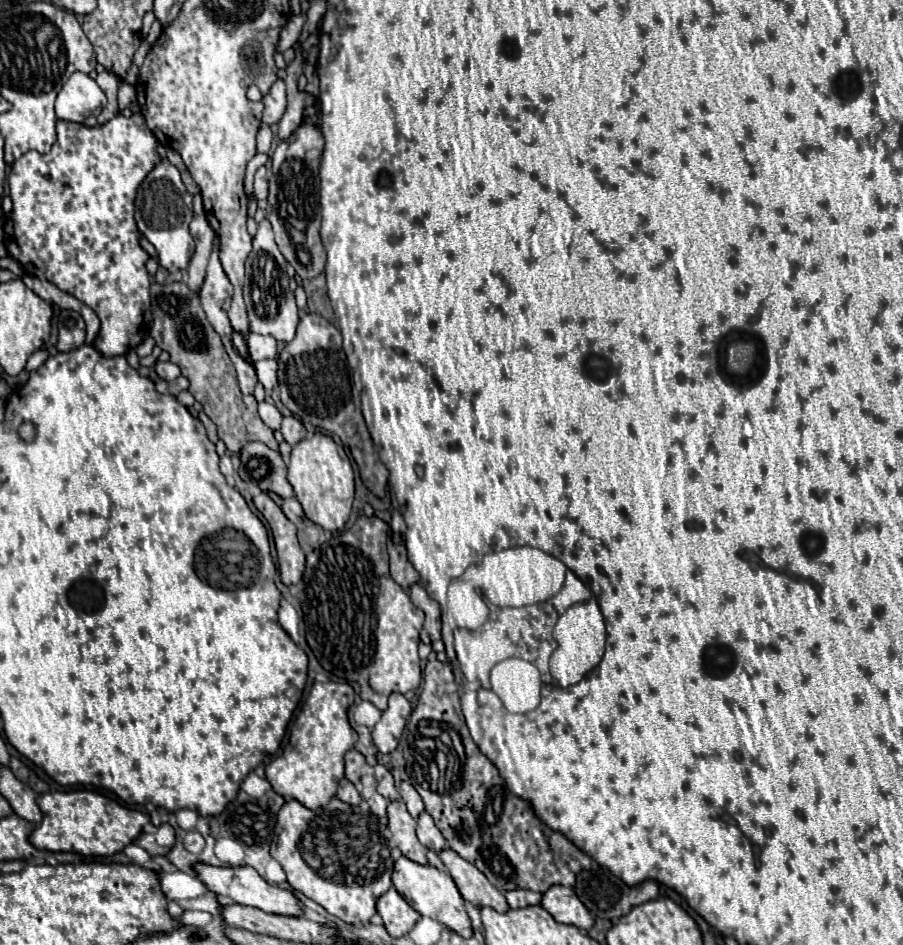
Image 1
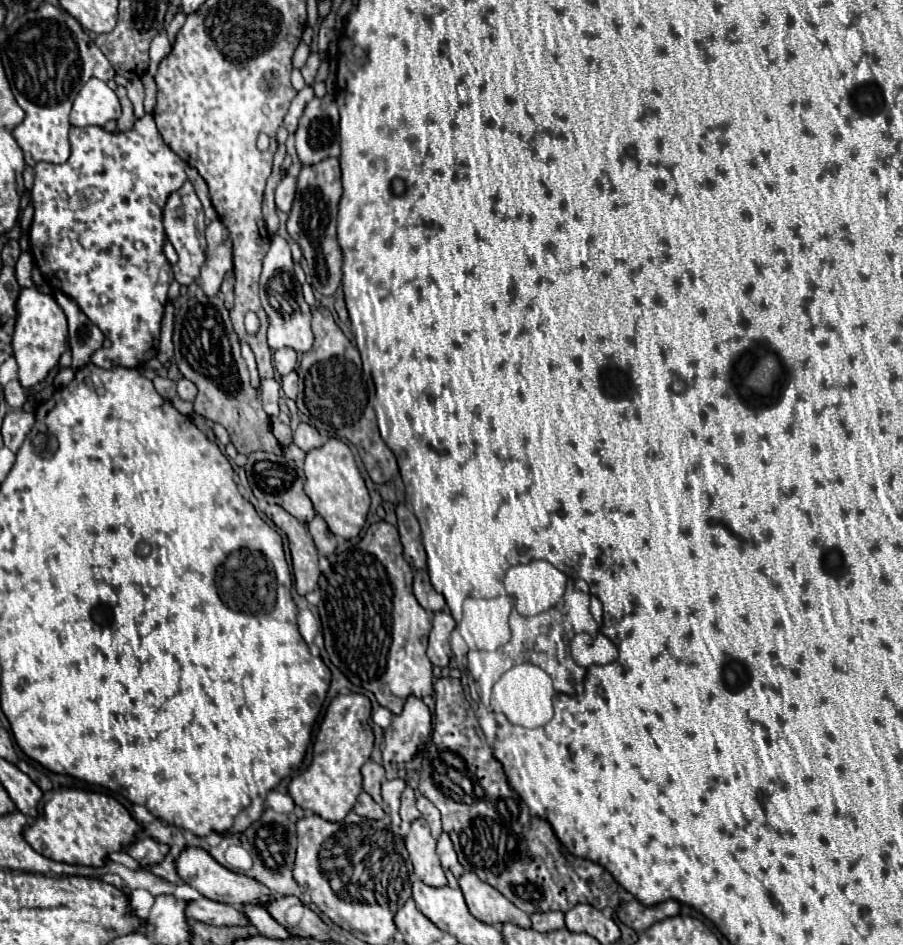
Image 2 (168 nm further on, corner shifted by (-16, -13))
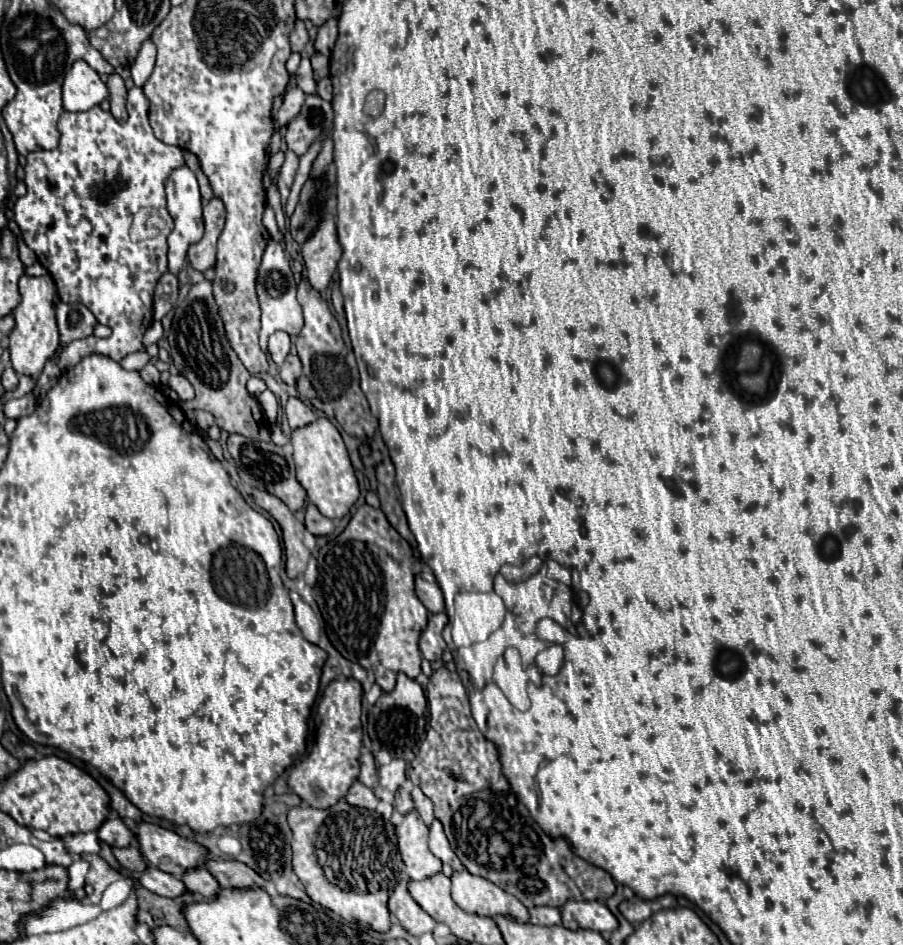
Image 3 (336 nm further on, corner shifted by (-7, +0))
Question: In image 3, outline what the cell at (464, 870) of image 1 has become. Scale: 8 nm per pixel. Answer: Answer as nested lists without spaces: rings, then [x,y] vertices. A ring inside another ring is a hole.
[[[465,868],[459,872],[453,872],[451,882],[453,882],[451,884],[453,900],[465,912],[479,914],[479,916],[503,914],[503,916],[515,918],[517,922],[529,920],[527,908],[515,896],[507,894],[497,884],[493,884],[481,876],[473,876]]]

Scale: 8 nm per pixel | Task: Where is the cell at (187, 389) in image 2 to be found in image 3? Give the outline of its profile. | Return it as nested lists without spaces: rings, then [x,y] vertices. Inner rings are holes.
[[[171,374],[169,376],[169,386],[179,394],[179,400],[191,400],[195,396],[191,382],[181,374]]]

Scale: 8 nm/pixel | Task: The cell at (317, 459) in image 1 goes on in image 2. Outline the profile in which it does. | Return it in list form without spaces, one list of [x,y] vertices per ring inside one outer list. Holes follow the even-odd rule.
[[[334,437],[328,439],[322,447],[306,453],[304,473],[306,473],[304,491],[314,503],[316,513],[328,523],[330,531],[342,539],[358,537],[360,529],[366,523],[366,515],[370,509],[370,495],[356,467],[350,447],[340,439],[334,439]]]

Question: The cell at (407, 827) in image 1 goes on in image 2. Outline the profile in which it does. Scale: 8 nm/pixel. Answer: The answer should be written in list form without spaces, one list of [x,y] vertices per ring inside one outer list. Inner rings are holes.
[[[422,817],[411,822],[410,833],[408,837],[404,837],[409,860],[414,865],[414,873],[418,875],[418,879],[430,887],[444,887],[446,875],[436,853],[436,841]]]

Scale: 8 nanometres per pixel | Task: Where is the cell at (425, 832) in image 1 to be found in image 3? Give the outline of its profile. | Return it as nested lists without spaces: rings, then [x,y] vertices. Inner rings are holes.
[[[433,820],[433,824],[429,826],[429,850],[443,862],[449,864],[453,870],[461,870],[463,864],[461,860],[455,856],[455,852],[449,846],[449,840],[443,832],[443,826],[439,820]]]

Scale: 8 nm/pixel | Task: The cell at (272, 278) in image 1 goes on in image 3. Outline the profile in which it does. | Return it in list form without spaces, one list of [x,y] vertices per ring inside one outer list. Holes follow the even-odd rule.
[[[269,240],[263,252],[259,274],[257,274],[257,296],[261,304],[261,342],[267,342],[267,338],[277,330],[287,332],[289,336],[297,336],[303,328],[303,312],[295,296],[297,288],[295,284],[289,282],[289,276],[293,276],[293,272],[291,272],[291,264],[285,256],[281,242]]]

